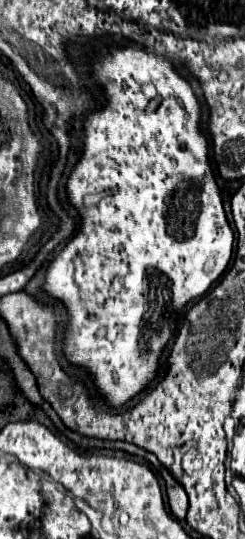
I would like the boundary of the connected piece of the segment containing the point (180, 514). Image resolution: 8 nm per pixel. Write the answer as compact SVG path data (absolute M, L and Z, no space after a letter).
M150 458L150 464L160 472L160 476L164 478L166 482L166 494L168 494L168 506L172 510L172 514L178 518L178 520L184 520L186 518L186 512L188 512L188 496L184 492L184 488L174 480L174 476L158 462L158 458Z

